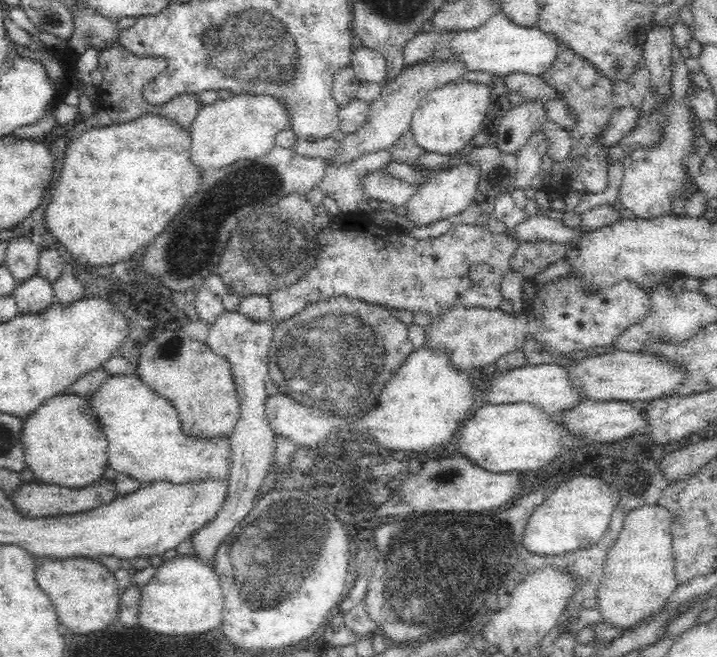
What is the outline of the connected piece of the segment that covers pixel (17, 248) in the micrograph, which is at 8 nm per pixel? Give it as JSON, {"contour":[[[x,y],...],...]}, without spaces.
{"contour":[[[30,240],[7,242],[5,267],[17,286],[35,278],[39,272],[40,250]]]}

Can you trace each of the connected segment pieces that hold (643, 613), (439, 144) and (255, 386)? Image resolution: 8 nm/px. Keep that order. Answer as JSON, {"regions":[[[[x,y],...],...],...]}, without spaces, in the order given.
{"regions":[[[[648,503],[629,512],[596,576],[595,608],[604,622],[621,632],[659,611],[677,588],[671,567],[671,536],[664,528],[664,516],[665,510]]],[[[452,81],[430,90],[409,120],[413,142],[421,150],[442,155],[451,155],[465,148],[478,133],[482,120],[486,120],[488,89],[488,85]]],[[[226,311],[214,326],[210,326],[207,345],[214,354],[227,362],[236,391],[238,416],[228,444],[229,494],[224,508],[218,516],[197,530],[188,538],[183,551],[190,551],[200,564],[210,565],[218,545],[225,540],[226,534],[244,518],[259,497],[260,486],[269,474],[276,456],[276,433],[270,426],[265,413],[266,376],[269,374],[269,352],[272,342],[273,325],[265,320],[254,320],[236,312]]]]}

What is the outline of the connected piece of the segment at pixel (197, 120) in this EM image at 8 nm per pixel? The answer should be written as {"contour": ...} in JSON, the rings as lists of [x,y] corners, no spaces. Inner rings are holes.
{"contour":[[[234,95],[228,99],[216,99],[212,104],[201,105],[188,127],[189,163],[200,175],[204,175],[208,171],[222,170],[240,160],[252,160],[268,152],[273,147],[275,132],[284,128],[287,128],[284,111],[279,102],[269,96]]]}

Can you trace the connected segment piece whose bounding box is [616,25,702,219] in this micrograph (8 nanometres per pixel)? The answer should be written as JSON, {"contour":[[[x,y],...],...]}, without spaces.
{"contour":[[[650,26],[642,50],[647,64],[648,88],[652,92],[652,111],[657,114],[657,137],[647,145],[638,145],[622,158],[623,176],[616,188],[616,200],[623,209],[630,210],[636,218],[655,218],[673,215],[675,205],[699,194],[696,179],[690,173],[690,160],[700,152],[698,118],[685,99],[678,99],[672,87],[672,61],[670,47],[673,42],[669,28]]]}

